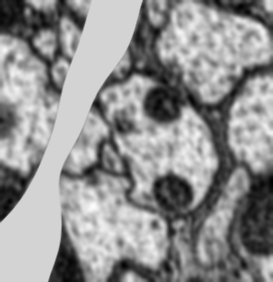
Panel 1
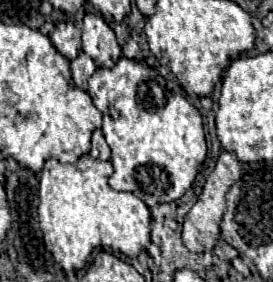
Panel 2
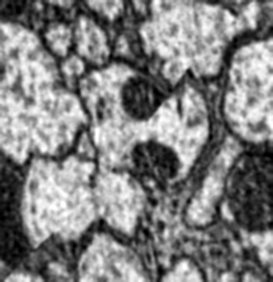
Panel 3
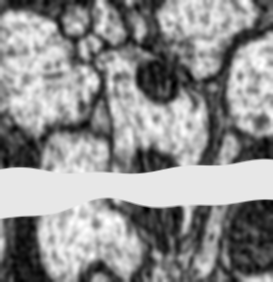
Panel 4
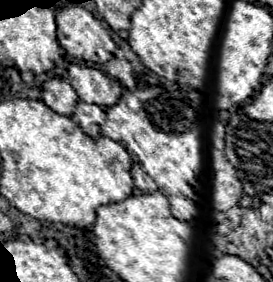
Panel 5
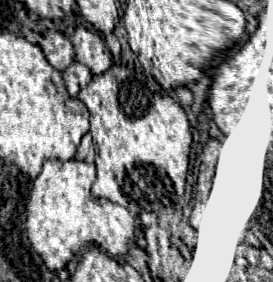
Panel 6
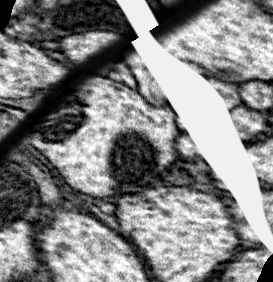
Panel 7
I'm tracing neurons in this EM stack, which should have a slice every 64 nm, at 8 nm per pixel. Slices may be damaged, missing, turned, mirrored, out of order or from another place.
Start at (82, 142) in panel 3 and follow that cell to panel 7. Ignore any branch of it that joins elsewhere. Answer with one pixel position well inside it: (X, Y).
(121, 72)

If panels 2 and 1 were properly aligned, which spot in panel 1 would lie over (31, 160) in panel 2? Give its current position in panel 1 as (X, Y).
(20, 167)

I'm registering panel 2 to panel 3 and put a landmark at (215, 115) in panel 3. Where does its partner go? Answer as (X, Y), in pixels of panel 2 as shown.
(211, 131)

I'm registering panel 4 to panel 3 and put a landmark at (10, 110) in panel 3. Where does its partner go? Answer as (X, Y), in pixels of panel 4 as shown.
(27, 87)

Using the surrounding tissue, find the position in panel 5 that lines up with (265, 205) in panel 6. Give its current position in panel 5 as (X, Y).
(243, 160)

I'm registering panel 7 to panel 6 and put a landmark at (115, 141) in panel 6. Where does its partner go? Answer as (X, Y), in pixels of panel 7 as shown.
(115, 109)

